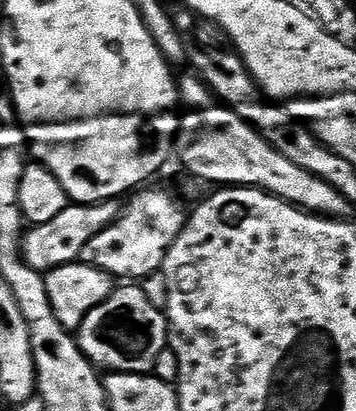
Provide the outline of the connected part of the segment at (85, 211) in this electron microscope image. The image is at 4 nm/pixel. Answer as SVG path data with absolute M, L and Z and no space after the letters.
M104 200L101 204L70 203L69 207L63 210L63 214L51 218L51 222L34 224L26 231L25 235L21 237L21 259L24 260L26 266L42 274L50 272L52 268L74 263L80 257L83 246L87 246L87 242L91 242L91 238L95 238L95 234L107 230L107 226L115 223L121 210L122 205L117 200Z

